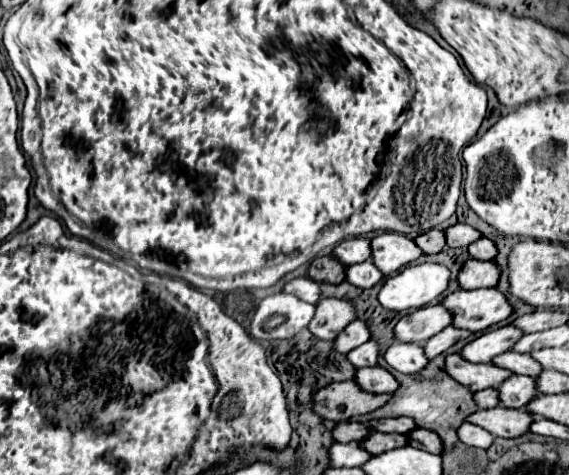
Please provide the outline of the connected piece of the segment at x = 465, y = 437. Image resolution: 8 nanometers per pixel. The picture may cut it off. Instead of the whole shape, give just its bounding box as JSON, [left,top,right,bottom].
[458,423,494,449]

